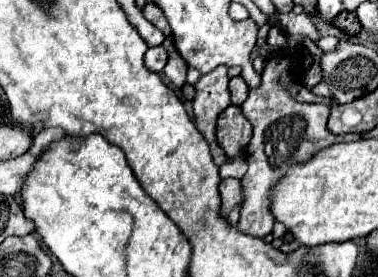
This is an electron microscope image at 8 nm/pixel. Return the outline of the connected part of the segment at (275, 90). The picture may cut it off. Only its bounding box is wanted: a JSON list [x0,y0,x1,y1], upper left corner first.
[237,52,359,236]

